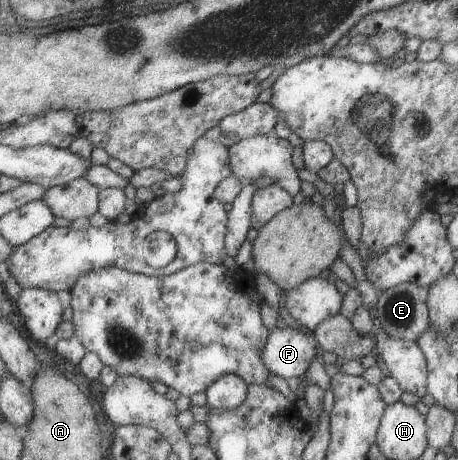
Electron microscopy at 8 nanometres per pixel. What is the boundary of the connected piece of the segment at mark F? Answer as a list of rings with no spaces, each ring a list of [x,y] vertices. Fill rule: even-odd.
[[[273,328],[261,348],[261,362],[270,373],[283,379],[299,378],[314,360],[317,346],[314,333]]]

